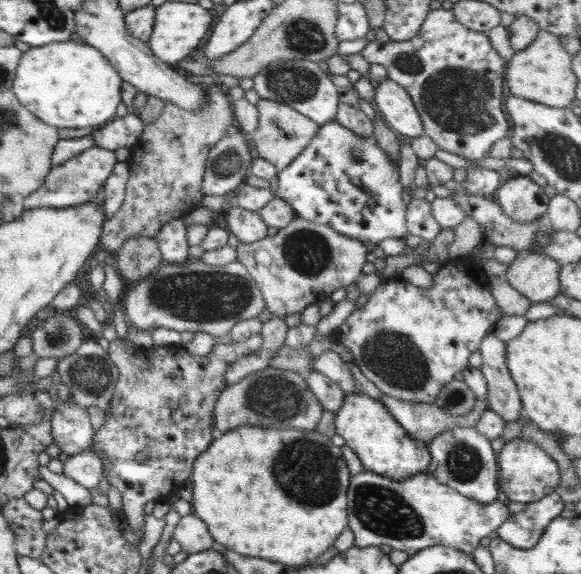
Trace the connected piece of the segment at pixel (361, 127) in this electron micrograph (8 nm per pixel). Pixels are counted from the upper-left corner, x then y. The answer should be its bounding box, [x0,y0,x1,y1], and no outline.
[334,88,373,137]

